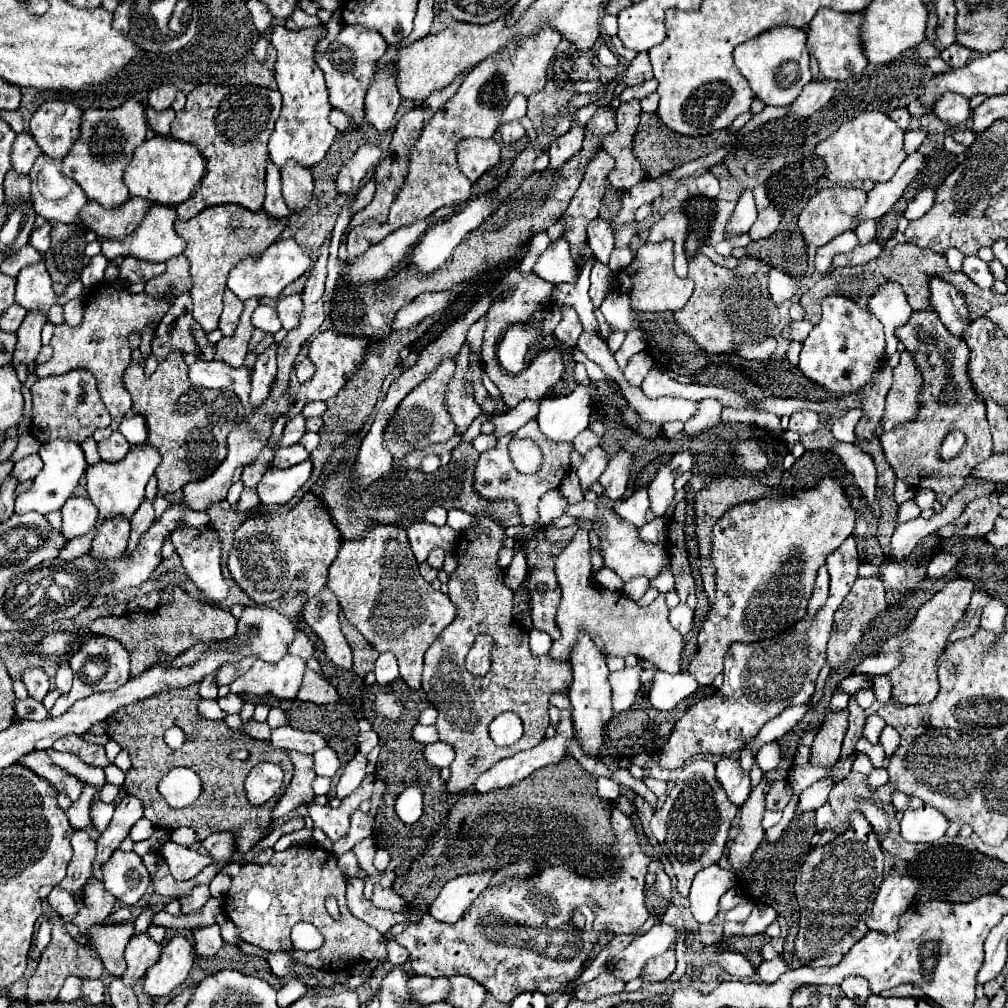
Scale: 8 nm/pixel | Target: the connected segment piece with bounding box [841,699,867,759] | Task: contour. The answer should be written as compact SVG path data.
M855 699L849 701L849 729L847 729L847 735L845 735L845 741L843 741L843 749L841 749L841 759L847 757L853 749L855 749L855 743L857 739L863 735L863 727L865 727L865 709L861 709L857 705Z

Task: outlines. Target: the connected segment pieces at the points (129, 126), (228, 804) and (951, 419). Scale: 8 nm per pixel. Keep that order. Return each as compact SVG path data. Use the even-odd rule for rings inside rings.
M127 101L117 109L87 109L83 113L81 137L73 145L71 153L63 159L63 173L71 177L91 201L97 201L105 209L119 207L129 199L123 183L125 167L131 163L135 149L145 141L145 135L145 107L139 101Z
M193 685L189 689L165 689L165 693L155 693L153 697L135 701L133 705L127 705L125 709L119 709L117 713L109 715L105 719L107 723L107 735L121 745L121 749L127 749L133 767L129 769L125 777L125 791L129 795L135 795L143 801L145 817L153 823L153 827L159 829L179 829L179 827L191 827L197 833L197 841L203 841L209 837L209 833L225 831L235 833L235 847L239 853L247 853L259 839L265 837L267 829L271 827L271 811L275 807L275 801L279 801L281 793L271 797L267 803L253 807L243 791L243 783L247 773L263 761L275 763L283 769L285 779L283 787L289 785L289 779L293 775L293 765L287 757L287 751L273 747L269 741L257 741L241 731L233 731L227 727L225 721L209 721L199 715L199 685ZM169 727L179 727L185 733L185 745L181 749L171 749L163 741L163 735ZM247 749L249 759L237 761L231 757L231 753ZM173 767L189 767L201 777L201 795L199 799L183 809L173 809L167 805L167 801L157 791L157 783L161 777L173 769Z
M913 311L911 319L897 329L897 339L905 343L907 351L911 351L917 369L923 375L921 411L915 421L897 425L895 429L883 433L879 441L887 463L895 469L899 479L907 481L913 489L933 489L937 501L945 505L957 489L967 485L965 477L971 475L973 467L991 455L991 433L985 419L985 403L977 397L967 375L969 347L963 339L957 339L945 329L935 311ZM955 429L967 435L967 447L961 455L957 455L957 459L941 461L937 457L939 445L943 437Z

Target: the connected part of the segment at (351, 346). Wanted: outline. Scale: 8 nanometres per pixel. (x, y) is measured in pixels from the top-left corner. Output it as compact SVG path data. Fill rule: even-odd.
M335 331L317 333L309 343L309 359L315 363L317 371L315 371L315 375L313 375L313 379L309 383L301 385L301 389L297 393L297 399L295 399L293 407L291 407L291 417L301 413L301 409L309 401L327 401L329 397L337 395L341 391L341 387L345 385L347 377L351 377L353 371L361 365L361 359L367 353L367 347L369 347L367 339L355 339L355 337L339 335Z

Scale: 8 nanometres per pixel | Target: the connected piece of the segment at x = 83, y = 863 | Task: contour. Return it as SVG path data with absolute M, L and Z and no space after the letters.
M77 831L71 839L73 845L73 857L67 867L65 879L59 883L61 889L69 891L71 895L85 885L93 871L93 859L95 859L95 847L97 843L89 837L87 831Z

